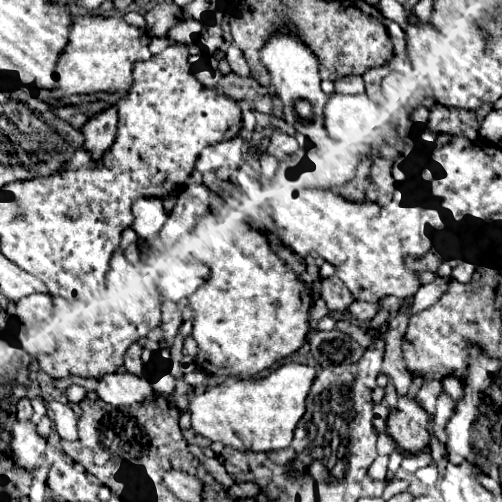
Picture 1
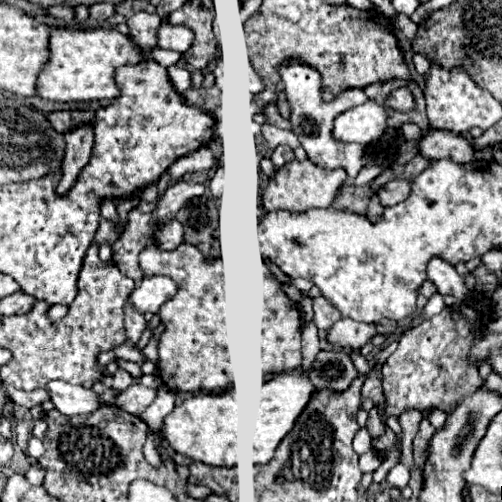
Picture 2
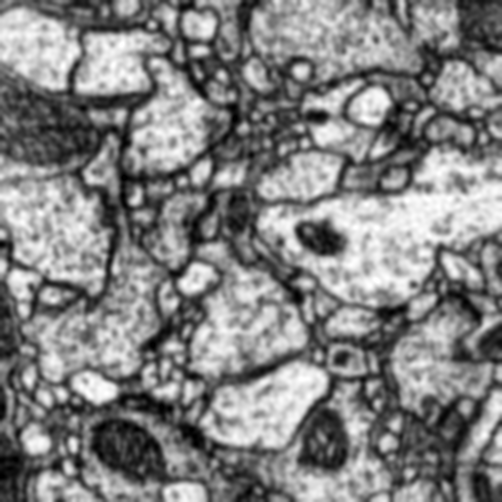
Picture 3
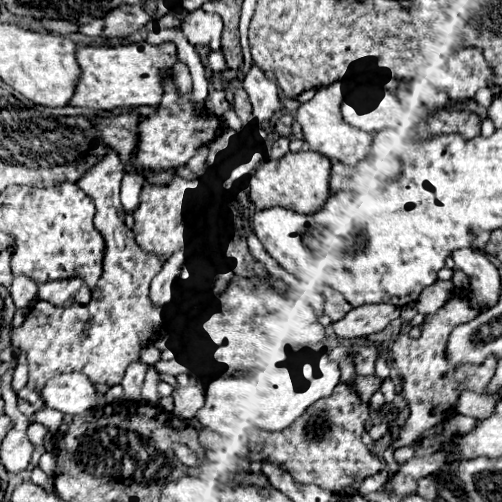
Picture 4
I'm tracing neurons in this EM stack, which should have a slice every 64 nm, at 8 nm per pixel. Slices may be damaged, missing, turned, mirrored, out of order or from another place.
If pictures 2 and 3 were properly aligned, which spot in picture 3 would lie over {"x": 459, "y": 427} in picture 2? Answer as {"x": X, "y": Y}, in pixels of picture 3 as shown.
{"x": 480, "y": 408}

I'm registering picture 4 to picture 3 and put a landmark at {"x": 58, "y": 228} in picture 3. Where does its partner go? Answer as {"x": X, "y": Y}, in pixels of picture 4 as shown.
{"x": 58, "y": 232}

